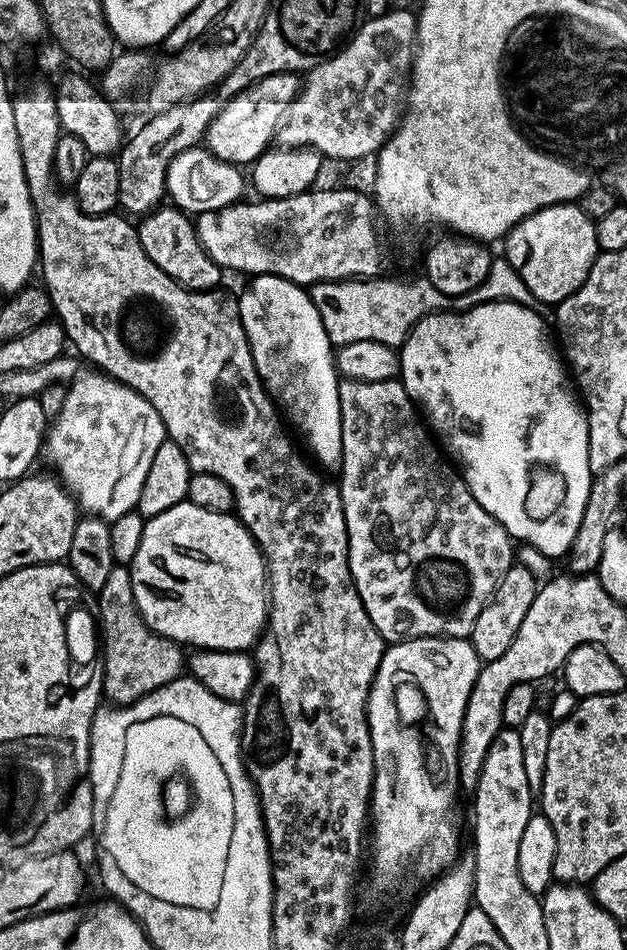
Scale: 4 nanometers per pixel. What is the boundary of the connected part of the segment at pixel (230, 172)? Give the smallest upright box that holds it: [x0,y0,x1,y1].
[166,147,246,214]

